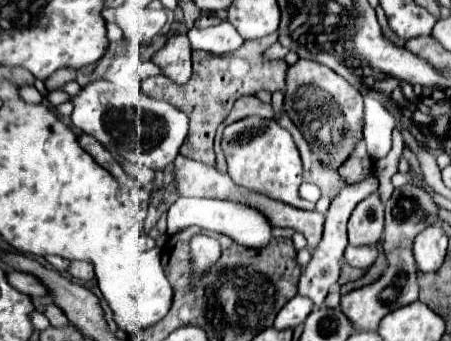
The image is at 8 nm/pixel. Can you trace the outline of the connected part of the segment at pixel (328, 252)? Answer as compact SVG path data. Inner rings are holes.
M372 157L372 169L368 171L368 175L358 181L358 183L352 183L352 185L346 185L338 197L330 203L330 209L326 213L326 225L324 225L324 237L320 241L320 245L316 247L314 255L312 255L312 261L304 267L302 271L302 277L300 277L300 285L298 285L298 293L300 295L306 295L314 301L316 309L324 303L330 287L334 287L334 283L338 281L338 275L340 275L340 259L344 255L344 249L348 245L348 237L346 237L346 223L348 223L348 217L352 213L352 209L362 201L366 199L370 193L374 193L378 189L380 181L378 181L378 173L376 173L376 159Z

